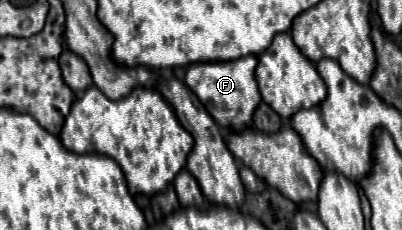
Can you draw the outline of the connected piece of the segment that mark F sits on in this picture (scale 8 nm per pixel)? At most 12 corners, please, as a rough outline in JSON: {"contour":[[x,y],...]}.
{"contour":[[257,57],[191,63],[185,85],[225,129],[253,125]]}

